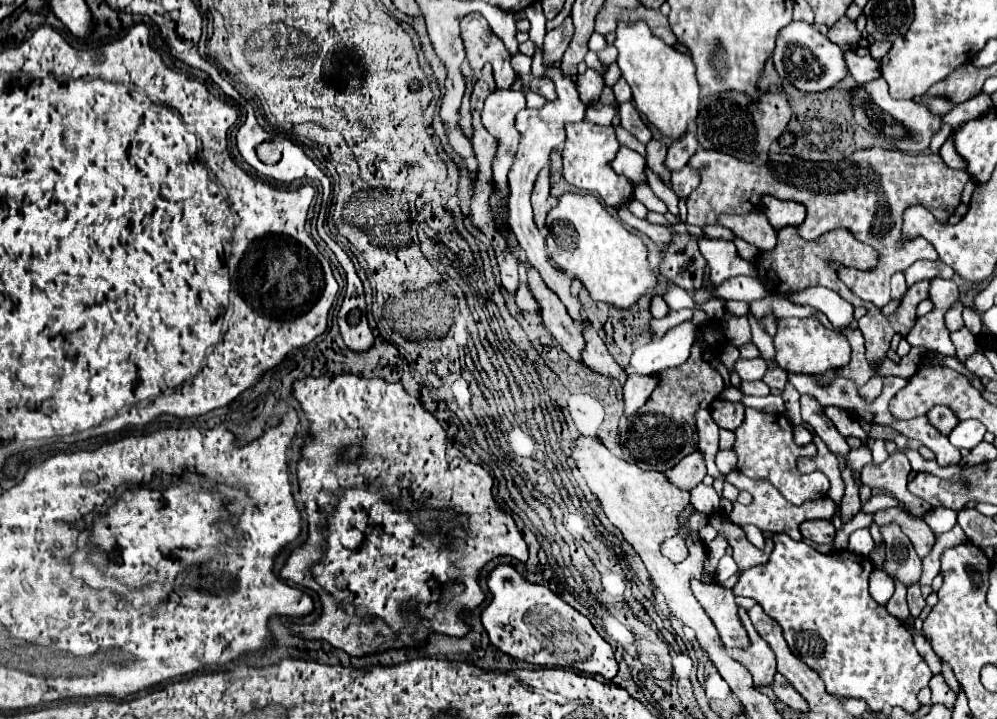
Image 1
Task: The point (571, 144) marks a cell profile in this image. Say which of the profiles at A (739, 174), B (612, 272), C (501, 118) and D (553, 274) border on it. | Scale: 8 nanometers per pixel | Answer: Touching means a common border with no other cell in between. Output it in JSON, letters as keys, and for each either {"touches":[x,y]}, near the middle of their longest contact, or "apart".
{"A":"apart","B":{"touches":[598,198]},"C":"apart","D":{"touches":[565,131]}}

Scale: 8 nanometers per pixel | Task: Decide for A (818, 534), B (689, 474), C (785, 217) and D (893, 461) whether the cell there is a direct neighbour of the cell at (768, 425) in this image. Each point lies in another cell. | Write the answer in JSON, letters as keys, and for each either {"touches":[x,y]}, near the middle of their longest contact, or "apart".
{"A":"apart","B":"apart","C":"apart","D":"apart"}

